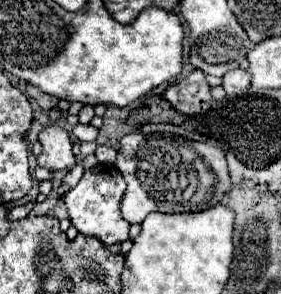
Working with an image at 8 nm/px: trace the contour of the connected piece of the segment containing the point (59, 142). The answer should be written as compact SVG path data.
M49 125L39 133L39 141L43 145L41 155L37 157L39 167L47 167L49 171L71 169L75 165L75 155L71 151L71 137L59 125Z

